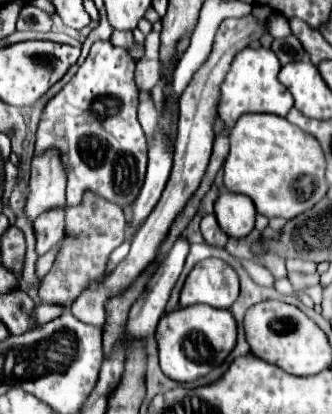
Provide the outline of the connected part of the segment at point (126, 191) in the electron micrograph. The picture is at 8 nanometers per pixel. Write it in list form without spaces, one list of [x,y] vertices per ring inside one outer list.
[[[98,40],[92,44],[88,58],[78,68],[74,78],[54,98],[50,98],[42,110],[36,132],[36,152],[44,152],[48,148],[58,148],[62,152],[62,162],[68,172],[68,206],[82,204],[84,192],[94,192],[96,196],[106,198],[120,208],[126,208],[130,206],[130,202],[134,202],[134,198],[138,198],[138,190],[142,190],[148,144],[136,116],[138,88],[134,84],[134,66],[134,60],[124,48],[112,46],[110,40]]]

